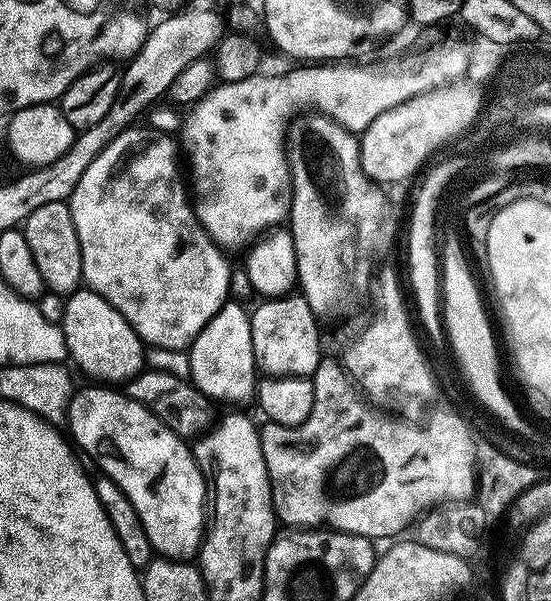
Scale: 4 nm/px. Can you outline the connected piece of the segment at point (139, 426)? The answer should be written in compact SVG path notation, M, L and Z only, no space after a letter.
M96 387L100 389L84 389L73 396L72 401L68 404L68 419L66 422L67 428L72 428L70 437L77 446L81 445L90 456L96 460L96 465L102 471L103 476L109 477L119 489L124 492L126 499L130 499L130 503L134 503L134 511L138 511L138 519L142 519L142 527L146 527L146 535L150 535L150 543L153 550L159 556L169 558L173 561L191 562L193 558L199 554L200 546L203 542L206 532L206 493L204 497L204 473L200 470L198 462L192 458L192 453L188 450L189 442L177 435L174 431L170 431L170 427L166 427L166 423L162 423L152 413L152 410L147 409L142 403L138 403L133 397L129 397L127 392L120 391L115 393L115 388L112 387Z

